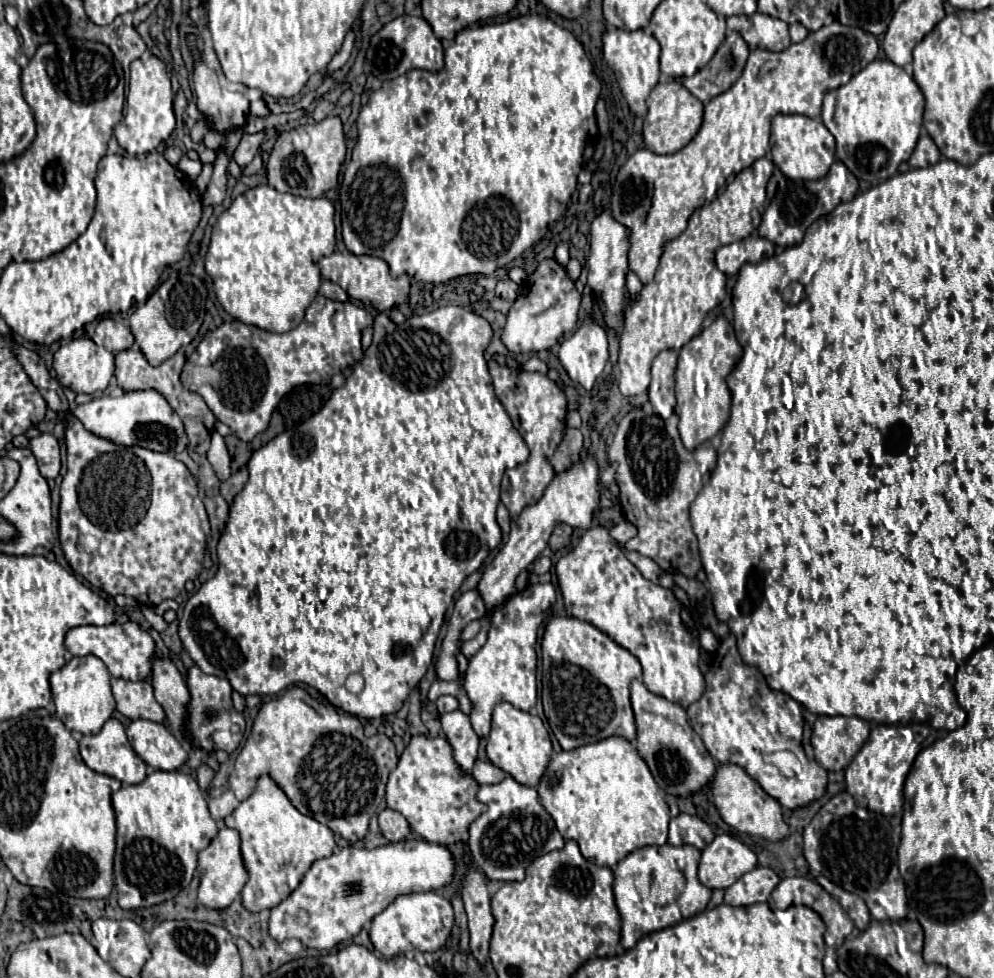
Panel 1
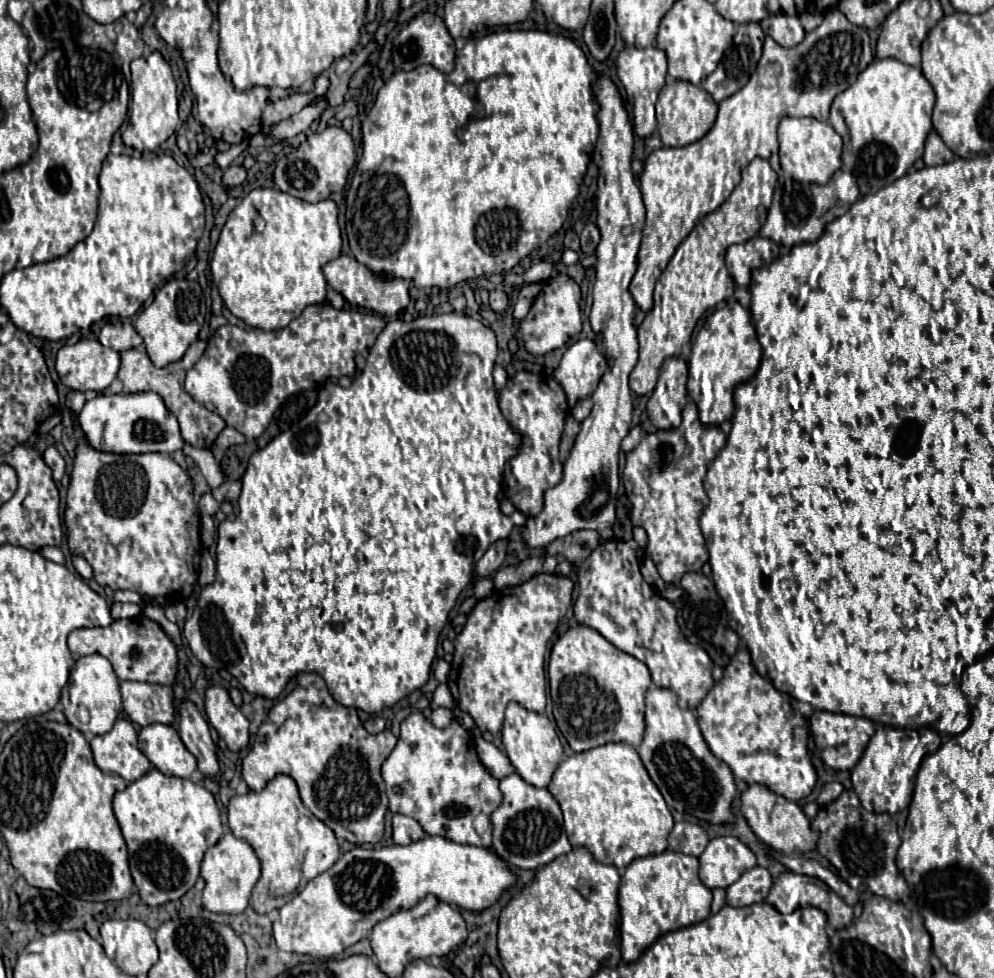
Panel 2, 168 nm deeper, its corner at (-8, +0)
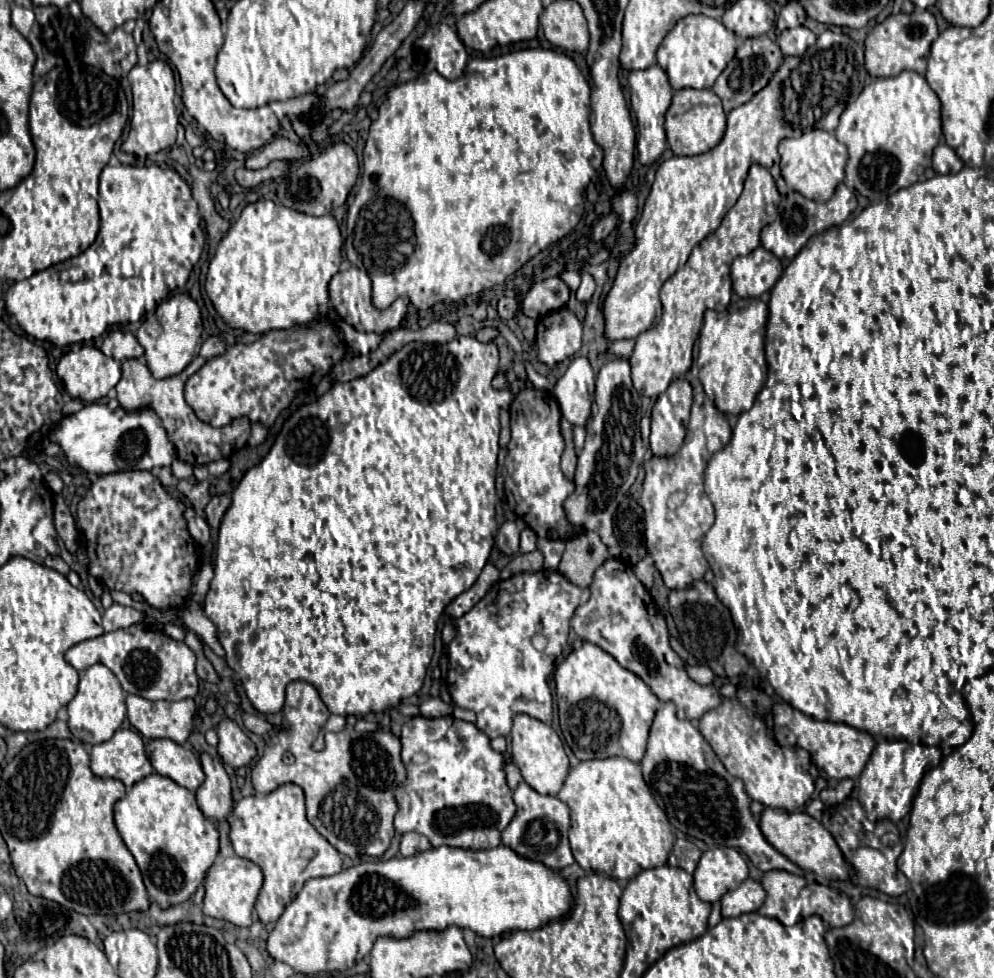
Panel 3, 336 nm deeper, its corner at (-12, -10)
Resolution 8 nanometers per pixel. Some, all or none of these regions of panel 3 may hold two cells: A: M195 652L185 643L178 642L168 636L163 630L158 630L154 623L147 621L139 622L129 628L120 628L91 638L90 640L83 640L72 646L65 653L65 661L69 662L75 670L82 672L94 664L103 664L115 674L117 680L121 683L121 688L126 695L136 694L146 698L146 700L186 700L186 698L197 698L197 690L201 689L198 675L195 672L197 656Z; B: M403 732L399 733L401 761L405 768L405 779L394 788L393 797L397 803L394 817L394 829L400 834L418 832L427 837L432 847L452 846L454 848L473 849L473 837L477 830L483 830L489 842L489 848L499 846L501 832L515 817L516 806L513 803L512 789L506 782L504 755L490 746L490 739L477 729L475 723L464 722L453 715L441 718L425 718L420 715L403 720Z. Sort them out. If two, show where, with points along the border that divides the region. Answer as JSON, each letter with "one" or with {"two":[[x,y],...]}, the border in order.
{"A":"one","B":"one"}

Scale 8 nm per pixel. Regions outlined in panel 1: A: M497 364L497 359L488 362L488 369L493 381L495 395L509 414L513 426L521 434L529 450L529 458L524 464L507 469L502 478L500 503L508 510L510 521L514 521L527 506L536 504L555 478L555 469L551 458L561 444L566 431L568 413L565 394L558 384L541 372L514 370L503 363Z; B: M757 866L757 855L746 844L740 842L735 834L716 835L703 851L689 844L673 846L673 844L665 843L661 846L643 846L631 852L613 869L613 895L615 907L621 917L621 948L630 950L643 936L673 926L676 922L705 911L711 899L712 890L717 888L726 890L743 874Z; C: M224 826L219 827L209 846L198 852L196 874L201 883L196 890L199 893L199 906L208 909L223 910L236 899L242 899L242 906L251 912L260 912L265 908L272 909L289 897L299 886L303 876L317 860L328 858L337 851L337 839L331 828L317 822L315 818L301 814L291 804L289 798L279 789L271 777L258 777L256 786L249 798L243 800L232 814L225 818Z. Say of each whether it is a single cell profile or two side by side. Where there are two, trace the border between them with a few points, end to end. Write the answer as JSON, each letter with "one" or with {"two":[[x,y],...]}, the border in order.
{"A":"one","B":{"two":[[701,850],[697,866],[697,877],[711,890]]},"C":{"two":[[225,825],[232,827],[239,835],[240,855],[247,875],[239,897]]}}

